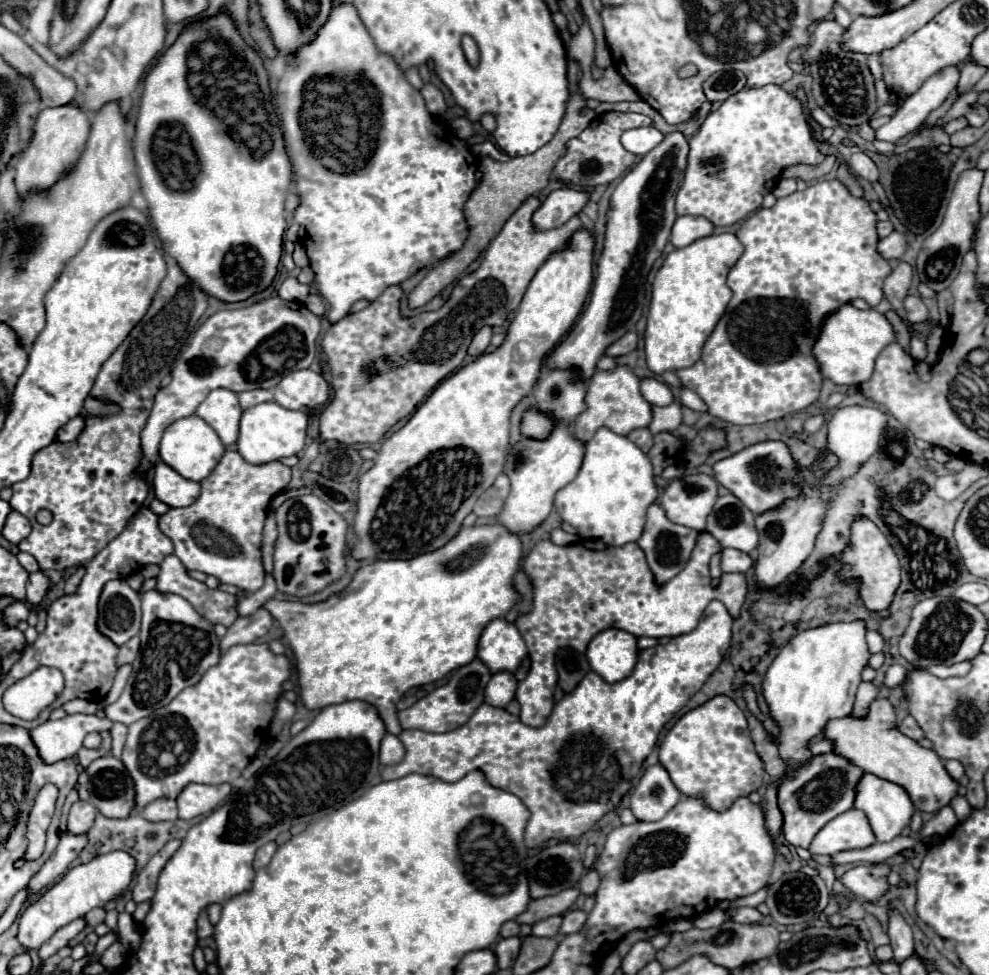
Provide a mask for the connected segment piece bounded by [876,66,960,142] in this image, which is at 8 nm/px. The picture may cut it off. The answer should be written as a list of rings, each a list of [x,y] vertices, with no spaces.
[[[958,66],[942,68],[934,76],[930,76],[922,84],[922,88],[908,96],[902,108],[882,128],[876,130],[876,138],[896,142],[902,136],[914,132],[924,122],[924,118],[946,100],[946,96],[956,88],[958,80],[960,80]]]

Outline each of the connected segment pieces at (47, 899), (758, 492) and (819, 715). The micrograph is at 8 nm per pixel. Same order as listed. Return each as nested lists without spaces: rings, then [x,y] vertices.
[[[108,852],[92,858],[88,864],[74,866],[68,870],[68,874],[54,884],[50,890],[46,890],[36,902],[28,904],[24,912],[20,914],[20,928],[18,928],[18,942],[26,950],[38,950],[48,938],[54,936],[54,932],[68,922],[72,922],[78,916],[84,916],[96,906],[104,906],[108,900],[116,898],[126,890],[130,884],[132,872],[136,868],[136,860],[126,852]]]
[[[774,440],[748,446],[742,452],[714,464],[714,478],[736,498],[740,498],[742,504],[750,508],[754,514],[762,514],[770,508],[780,506],[784,498],[794,498],[798,494],[798,488],[792,482],[794,474],[796,462],[792,460],[788,446],[784,442]]]
[[[864,620],[856,622],[834,622],[834,624],[824,624],[818,628],[808,628],[800,634],[796,634],[774,658],[770,664],[766,678],[764,678],[764,696],[770,706],[772,718],[778,722],[782,728],[778,740],[780,746],[780,756],[790,764],[790,762],[806,762],[812,758],[810,750],[806,748],[806,742],[818,734],[822,734],[824,726],[832,718],[844,718],[852,712],[854,698],[856,698],[856,688],[862,682],[860,674],[864,666],[868,666],[870,660],[870,650],[866,644],[866,624]]]

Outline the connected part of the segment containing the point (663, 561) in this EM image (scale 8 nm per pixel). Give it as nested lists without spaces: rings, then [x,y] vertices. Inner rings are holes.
[[[652,504],[648,508],[648,520],[646,520],[644,532],[636,540],[636,544],[644,550],[646,560],[648,560],[648,566],[650,566],[650,570],[652,570],[654,580],[656,580],[658,586],[660,584],[666,584],[670,578],[674,578],[686,566],[686,562],[690,560],[690,552],[692,552],[692,548],[696,544],[696,536],[698,536],[696,530],[670,522],[666,518],[664,510],[658,504]]]

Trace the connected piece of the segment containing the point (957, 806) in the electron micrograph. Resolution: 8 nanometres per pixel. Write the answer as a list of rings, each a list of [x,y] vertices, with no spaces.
[[[954,796],[952,800],[950,800],[950,806],[952,806],[952,810],[956,812],[956,816],[958,816],[958,820],[964,820],[968,814],[970,814],[970,804],[968,804],[968,800],[964,798],[964,796]]]

